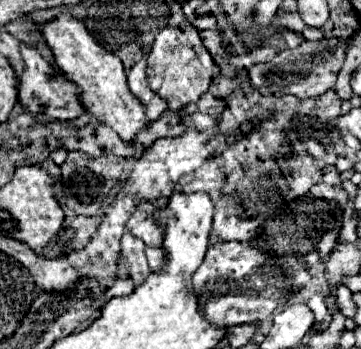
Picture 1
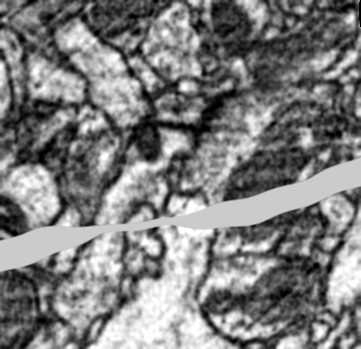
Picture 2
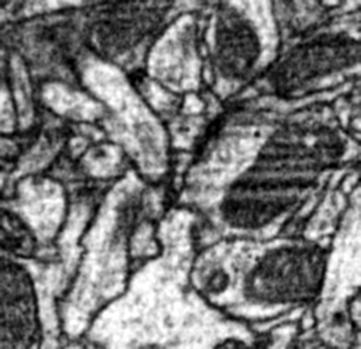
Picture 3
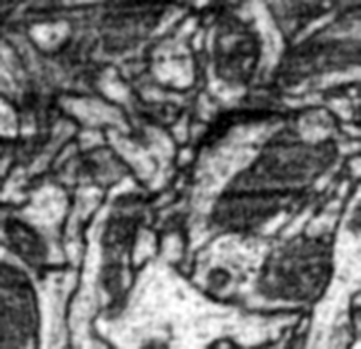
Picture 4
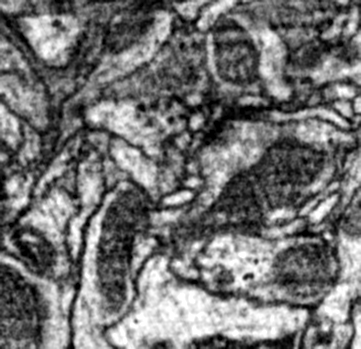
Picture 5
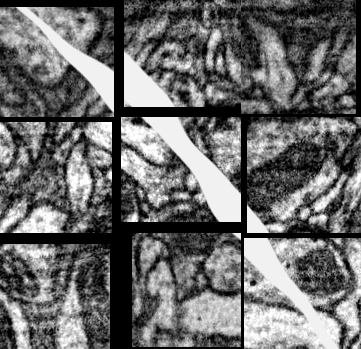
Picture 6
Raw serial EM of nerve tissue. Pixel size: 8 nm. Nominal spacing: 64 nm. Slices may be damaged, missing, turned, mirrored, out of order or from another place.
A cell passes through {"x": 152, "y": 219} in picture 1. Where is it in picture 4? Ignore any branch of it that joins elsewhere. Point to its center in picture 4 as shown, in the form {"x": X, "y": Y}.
{"x": 145, "y": 244}

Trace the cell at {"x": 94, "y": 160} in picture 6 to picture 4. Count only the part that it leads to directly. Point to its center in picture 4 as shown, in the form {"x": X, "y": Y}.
{"x": 87, "y": 139}

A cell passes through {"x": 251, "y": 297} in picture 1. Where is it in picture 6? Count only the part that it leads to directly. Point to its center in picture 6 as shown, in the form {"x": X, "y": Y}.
{"x": 312, "y": 269}

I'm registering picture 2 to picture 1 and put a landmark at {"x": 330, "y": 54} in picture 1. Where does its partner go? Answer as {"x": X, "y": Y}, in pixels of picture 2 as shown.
{"x": 324, "y": 34}

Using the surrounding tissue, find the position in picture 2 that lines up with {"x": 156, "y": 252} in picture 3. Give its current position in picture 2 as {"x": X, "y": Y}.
{"x": 157, "y": 257}

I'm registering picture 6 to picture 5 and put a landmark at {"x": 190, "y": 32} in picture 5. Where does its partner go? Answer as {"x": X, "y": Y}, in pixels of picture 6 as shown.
{"x": 211, "y": 8}

